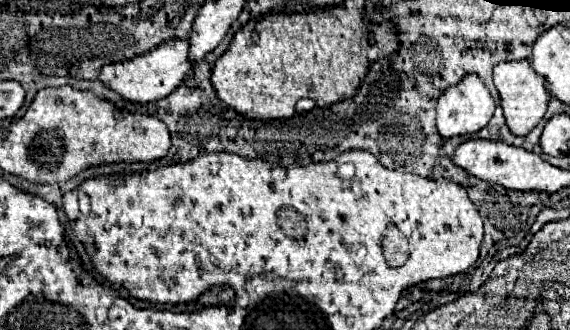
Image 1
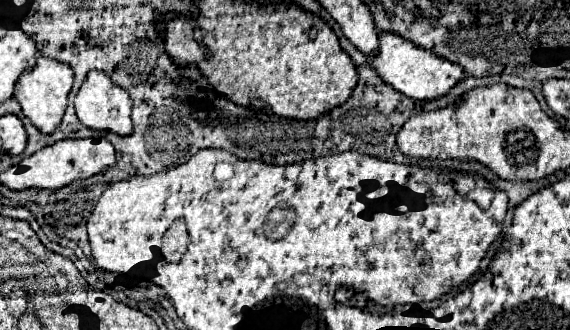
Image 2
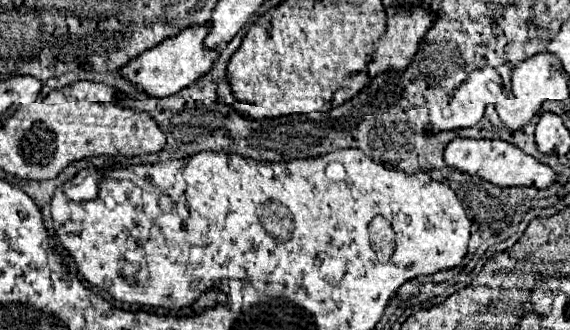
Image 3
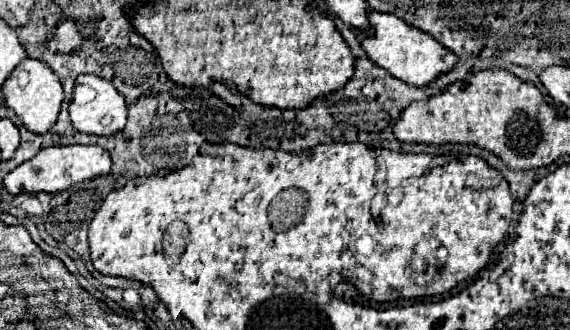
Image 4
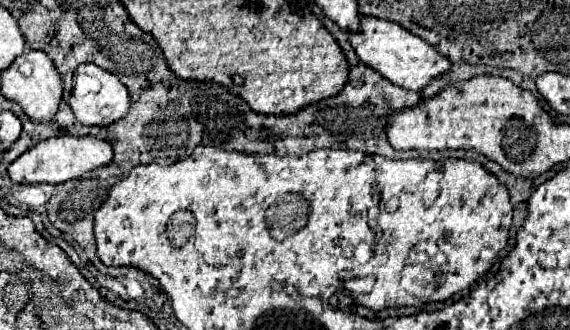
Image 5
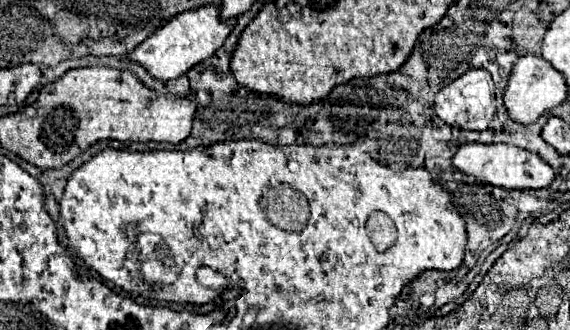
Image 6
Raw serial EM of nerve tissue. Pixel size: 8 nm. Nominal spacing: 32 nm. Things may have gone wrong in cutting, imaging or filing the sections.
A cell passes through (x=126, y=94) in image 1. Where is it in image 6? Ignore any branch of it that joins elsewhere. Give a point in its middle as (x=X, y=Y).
(x=183, y=42)

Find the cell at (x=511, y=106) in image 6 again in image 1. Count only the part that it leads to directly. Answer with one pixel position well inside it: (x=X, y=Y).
(x=523, y=100)

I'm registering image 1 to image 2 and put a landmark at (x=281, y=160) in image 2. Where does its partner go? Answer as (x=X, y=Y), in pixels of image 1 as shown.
(x=288, y=160)

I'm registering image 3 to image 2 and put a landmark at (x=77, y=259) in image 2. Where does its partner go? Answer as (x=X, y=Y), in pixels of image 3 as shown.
(x=481, y=259)

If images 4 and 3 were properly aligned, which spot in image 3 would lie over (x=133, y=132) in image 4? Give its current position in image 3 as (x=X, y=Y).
(x=422, y=124)

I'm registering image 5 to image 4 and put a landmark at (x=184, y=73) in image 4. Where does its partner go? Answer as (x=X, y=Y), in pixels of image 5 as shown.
(x=187, y=65)

